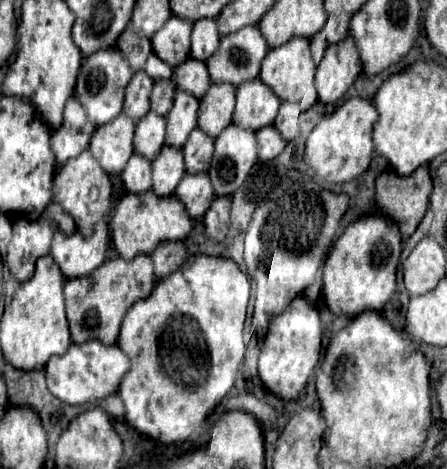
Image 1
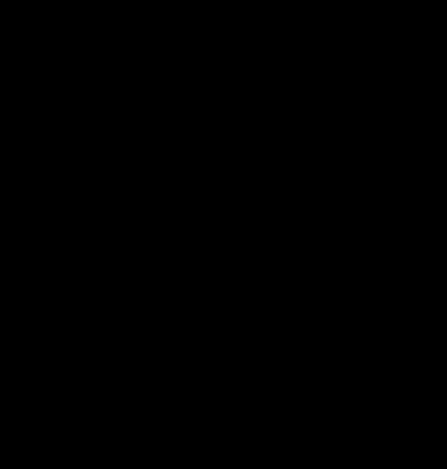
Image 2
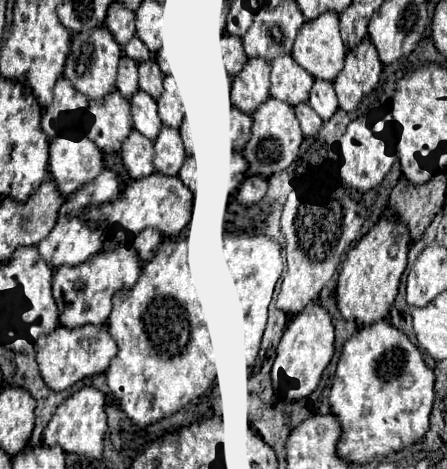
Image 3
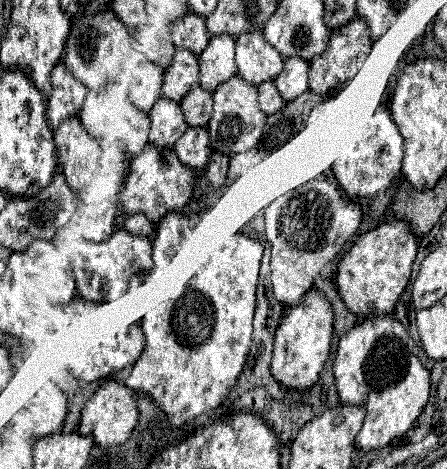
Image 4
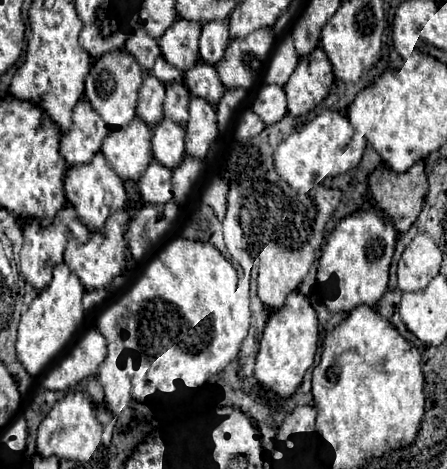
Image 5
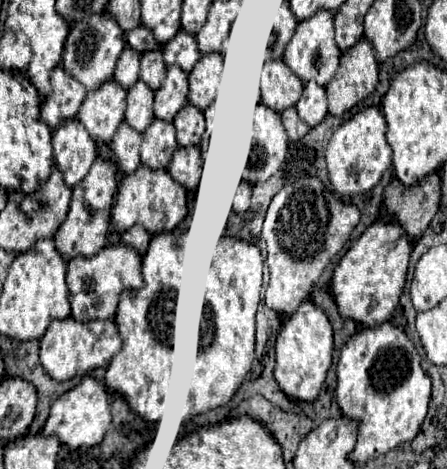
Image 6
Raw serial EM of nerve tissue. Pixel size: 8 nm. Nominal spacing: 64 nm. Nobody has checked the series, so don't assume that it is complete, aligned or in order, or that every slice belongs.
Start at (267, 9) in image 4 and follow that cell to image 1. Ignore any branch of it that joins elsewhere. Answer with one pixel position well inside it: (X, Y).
(240, 54)

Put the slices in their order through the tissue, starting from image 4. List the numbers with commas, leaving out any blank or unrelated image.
4, 6, 3, 5, 1

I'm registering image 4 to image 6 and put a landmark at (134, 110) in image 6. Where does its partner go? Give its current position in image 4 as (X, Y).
(139, 93)

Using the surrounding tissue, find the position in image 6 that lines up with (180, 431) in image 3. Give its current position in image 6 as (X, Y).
(201, 433)

